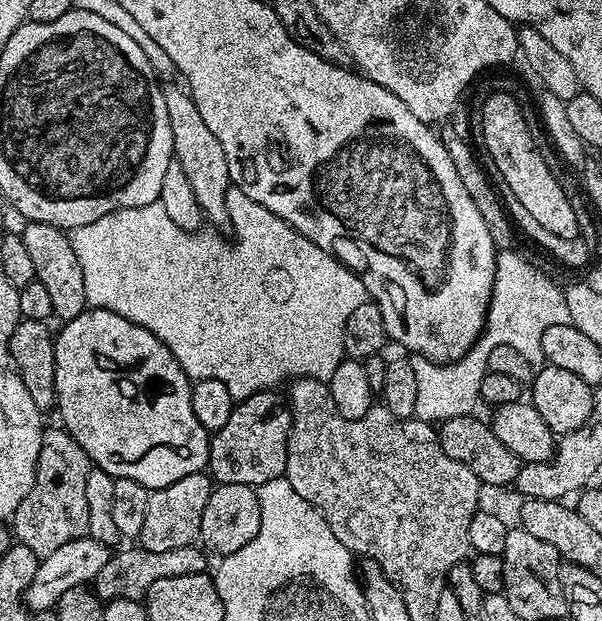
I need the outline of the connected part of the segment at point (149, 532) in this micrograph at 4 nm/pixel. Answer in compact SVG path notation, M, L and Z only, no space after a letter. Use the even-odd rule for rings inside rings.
M200 471L187 474L187 478L179 478L179 482L171 482L171 486L152 489L147 498L147 515L139 537L140 547L160 552L197 544L203 526L203 509L207 507L207 498L211 498L214 487L214 481Z

